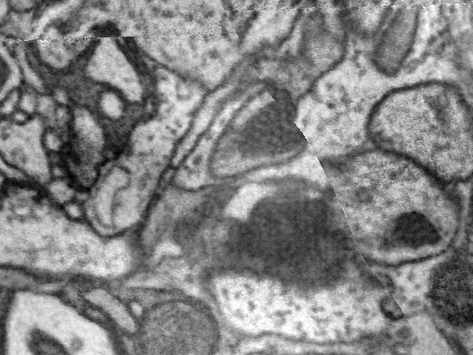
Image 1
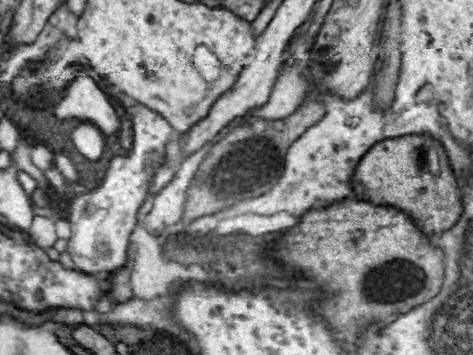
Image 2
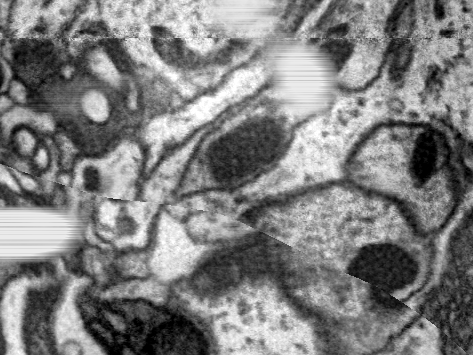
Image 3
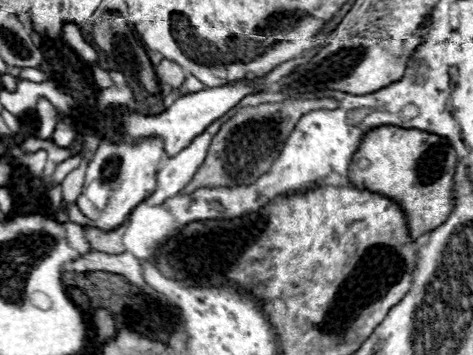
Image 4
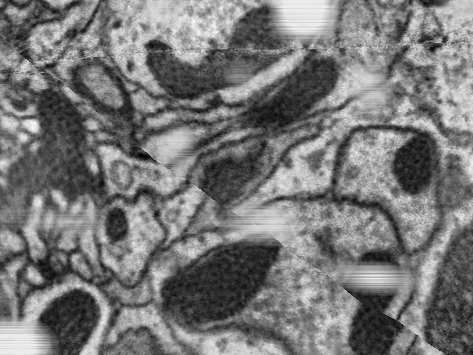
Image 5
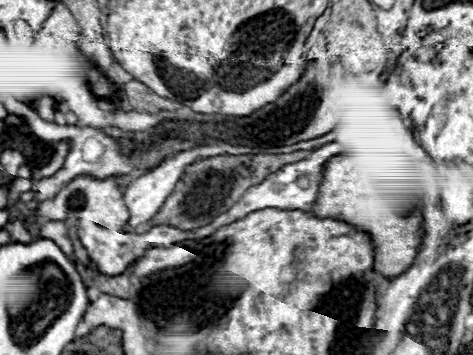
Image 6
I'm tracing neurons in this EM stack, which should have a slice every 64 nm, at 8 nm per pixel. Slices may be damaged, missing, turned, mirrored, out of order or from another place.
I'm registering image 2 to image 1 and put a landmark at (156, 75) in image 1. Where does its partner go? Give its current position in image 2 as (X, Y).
(130, 110)

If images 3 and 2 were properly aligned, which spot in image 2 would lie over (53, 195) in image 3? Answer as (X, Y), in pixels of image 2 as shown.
(28, 226)

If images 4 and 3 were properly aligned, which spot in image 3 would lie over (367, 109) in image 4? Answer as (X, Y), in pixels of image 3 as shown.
(354, 113)

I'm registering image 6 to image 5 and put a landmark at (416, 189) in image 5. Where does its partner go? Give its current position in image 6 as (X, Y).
(408, 213)

